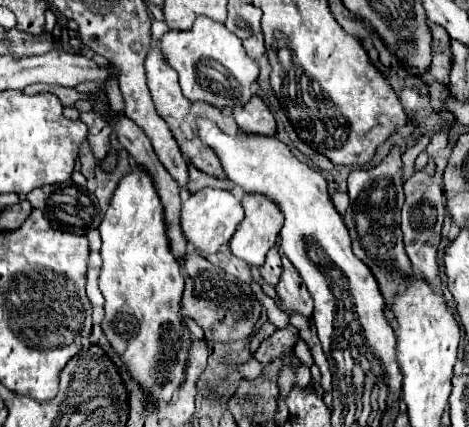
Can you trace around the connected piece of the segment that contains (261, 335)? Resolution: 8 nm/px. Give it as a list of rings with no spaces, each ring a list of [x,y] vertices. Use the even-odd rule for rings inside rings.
[[[265,322],[265,324],[257,330],[257,334],[251,338],[251,346],[249,346],[251,354],[253,354],[253,352],[259,348],[259,344],[261,344],[265,338],[269,338],[273,332],[275,332],[275,326],[273,326],[271,322]]]

